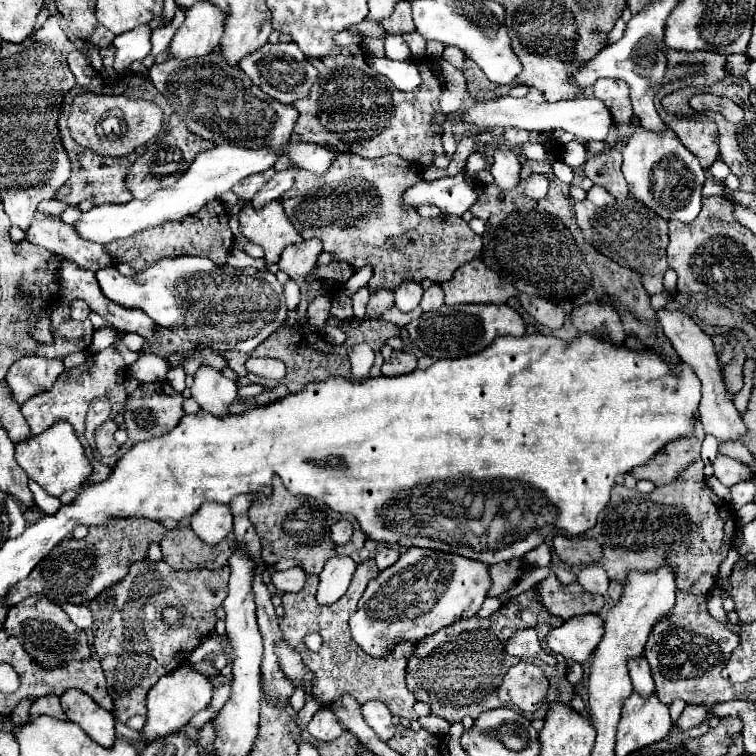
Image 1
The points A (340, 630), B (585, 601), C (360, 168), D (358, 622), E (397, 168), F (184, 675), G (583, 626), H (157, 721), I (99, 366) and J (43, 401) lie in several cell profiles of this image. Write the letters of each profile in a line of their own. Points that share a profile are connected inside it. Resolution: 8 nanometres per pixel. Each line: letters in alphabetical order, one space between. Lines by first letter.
A
B
C E
D
F H
G
I J

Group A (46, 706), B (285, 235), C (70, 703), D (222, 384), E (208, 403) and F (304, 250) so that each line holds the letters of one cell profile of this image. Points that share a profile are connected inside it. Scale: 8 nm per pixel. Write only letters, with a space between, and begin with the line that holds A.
A
B
C
D E
F

